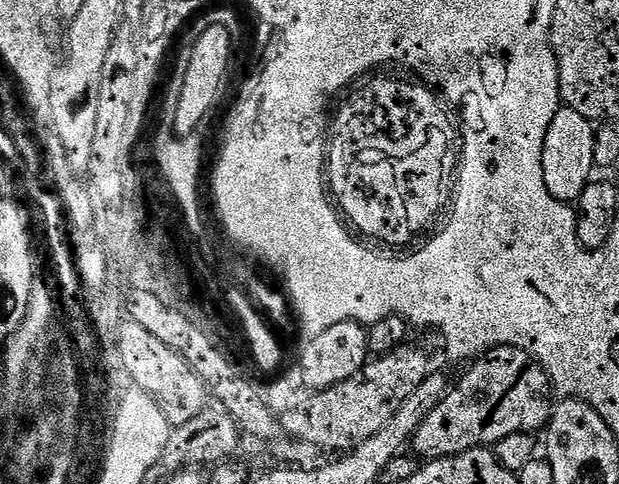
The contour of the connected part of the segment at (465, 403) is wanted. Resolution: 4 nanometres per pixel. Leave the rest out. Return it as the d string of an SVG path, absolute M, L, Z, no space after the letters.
M489 348L476 362L477 364L457 384L455 381L449 387L448 393L438 402L438 406L434 406L434 410L430 410L422 426L418 426L415 436L410 441L410 448L421 456L421 461L444 460L448 456L457 456L471 448L493 446L507 435L519 432L536 434L539 428L541 431L547 425L550 415L550 381L543 366L530 353L521 348Z

